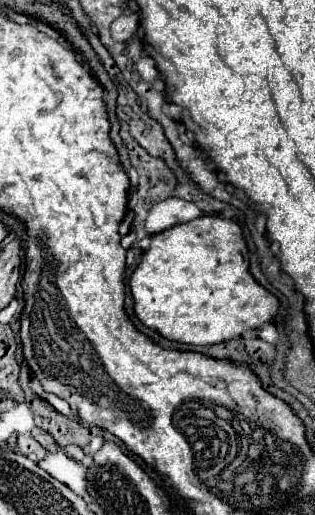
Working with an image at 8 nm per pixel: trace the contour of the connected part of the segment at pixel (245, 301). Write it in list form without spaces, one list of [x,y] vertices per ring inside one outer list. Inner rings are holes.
[[[204,215],[188,223],[152,235],[150,247],[130,277],[134,315],[162,337],[186,345],[216,345],[240,337],[244,331],[258,329],[278,313],[278,299],[260,287],[248,271],[248,249],[242,229],[232,219]]]

